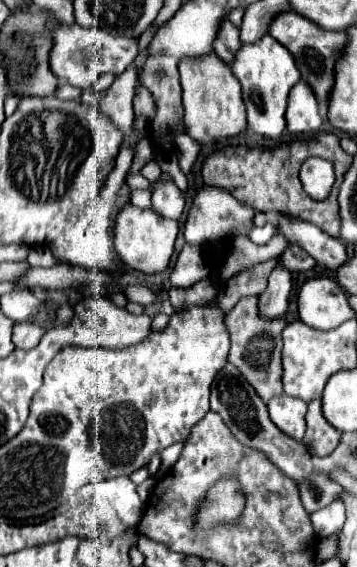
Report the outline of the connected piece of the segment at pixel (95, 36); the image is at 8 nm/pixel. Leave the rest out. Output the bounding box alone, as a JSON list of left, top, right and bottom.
[49,25,139,89]

